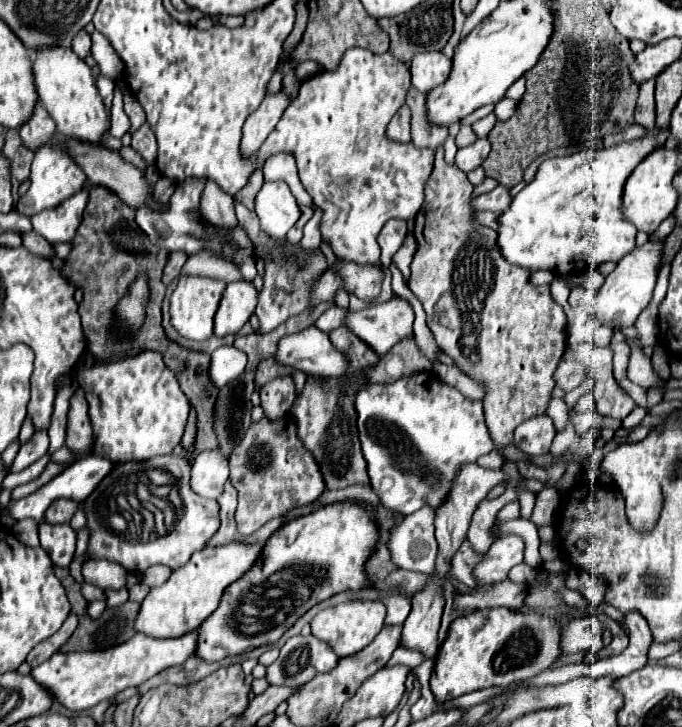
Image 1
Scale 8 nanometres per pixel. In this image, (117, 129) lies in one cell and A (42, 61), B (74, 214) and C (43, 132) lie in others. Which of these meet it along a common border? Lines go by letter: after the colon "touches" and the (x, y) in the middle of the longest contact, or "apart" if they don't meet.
A: touches (110, 120)
B: apart
C: apart

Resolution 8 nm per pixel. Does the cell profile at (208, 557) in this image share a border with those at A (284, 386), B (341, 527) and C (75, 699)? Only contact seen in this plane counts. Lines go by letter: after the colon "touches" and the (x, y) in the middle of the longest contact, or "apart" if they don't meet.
A: apart
B: touches (232, 583)
C: touches (166, 637)

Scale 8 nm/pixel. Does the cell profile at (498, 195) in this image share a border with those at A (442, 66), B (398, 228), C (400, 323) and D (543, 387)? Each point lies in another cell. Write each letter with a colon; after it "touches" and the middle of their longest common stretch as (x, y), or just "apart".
A: apart
B: apart
C: apart
D: touches (472, 206)

